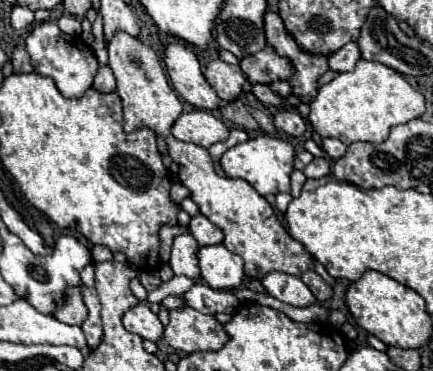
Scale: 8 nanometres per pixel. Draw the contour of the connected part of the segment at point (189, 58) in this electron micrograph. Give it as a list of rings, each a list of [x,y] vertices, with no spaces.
[[[180,41],[166,45],[164,63],[166,63],[166,71],[170,75],[174,91],[184,101],[188,101],[190,105],[198,109],[206,109],[206,111],[226,105],[204,79],[200,63],[188,45]]]

